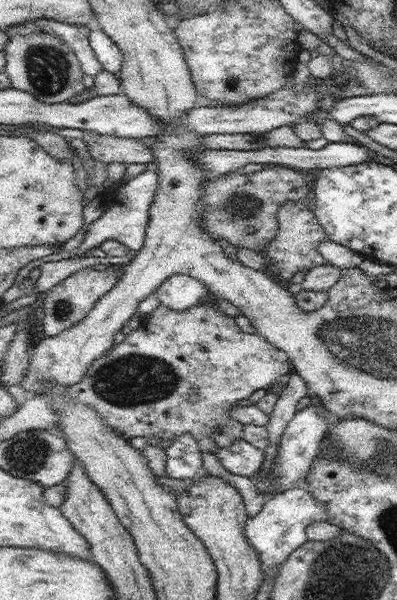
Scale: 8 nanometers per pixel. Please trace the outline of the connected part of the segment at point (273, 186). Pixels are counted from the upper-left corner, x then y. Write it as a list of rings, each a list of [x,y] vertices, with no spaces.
[[[274,166],[266,170],[258,170],[252,174],[242,174],[240,170],[220,176],[216,180],[204,182],[204,208],[202,208],[202,226],[210,234],[210,238],[226,240],[234,248],[242,246],[250,252],[262,254],[268,244],[278,234],[278,220],[276,214],[280,206],[284,206],[288,200],[302,200],[306,202],[308,194],[308,174],[298,174],[296,168],[286,166]]]

